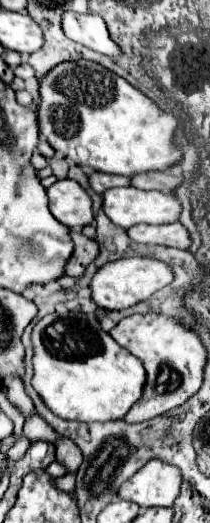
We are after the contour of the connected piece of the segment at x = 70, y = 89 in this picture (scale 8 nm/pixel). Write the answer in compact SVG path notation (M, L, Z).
M91 60L61 62L41 78L37 120L39 132L47 138L55 152L71 158L77 166L89 166L97 172L133 176L149 170L165 170L181 158L181 150L177 150L171 142L177 120L171 114L161 112L157 104L153 104L145 94L133 88L125 78L107 68L101 68Z

